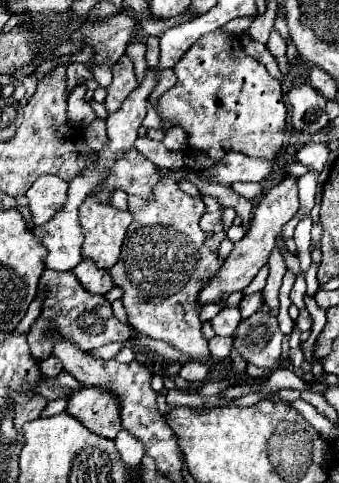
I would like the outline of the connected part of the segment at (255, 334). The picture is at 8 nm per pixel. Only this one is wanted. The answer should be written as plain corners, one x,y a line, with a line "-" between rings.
258,311
238,325
234,347
246,361
266,371
274,371
282,359
282,339
284,335
278,329
276,317

